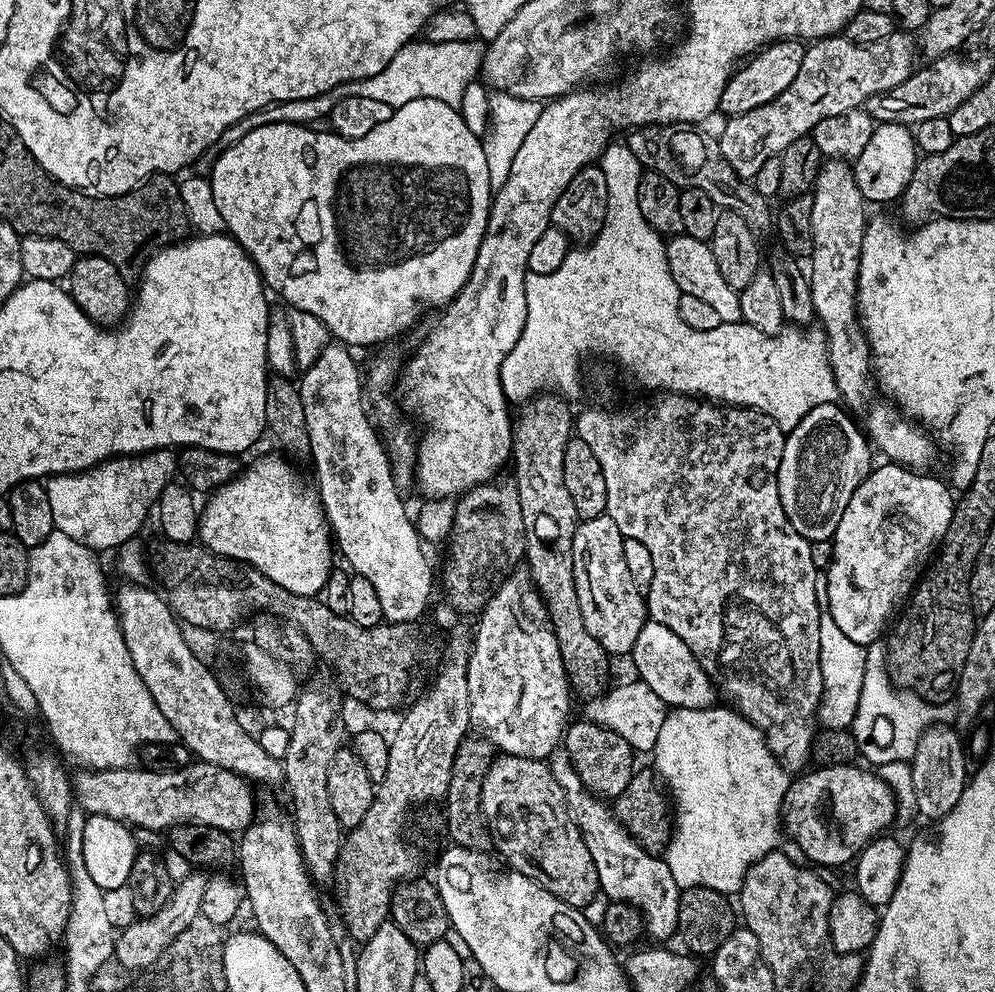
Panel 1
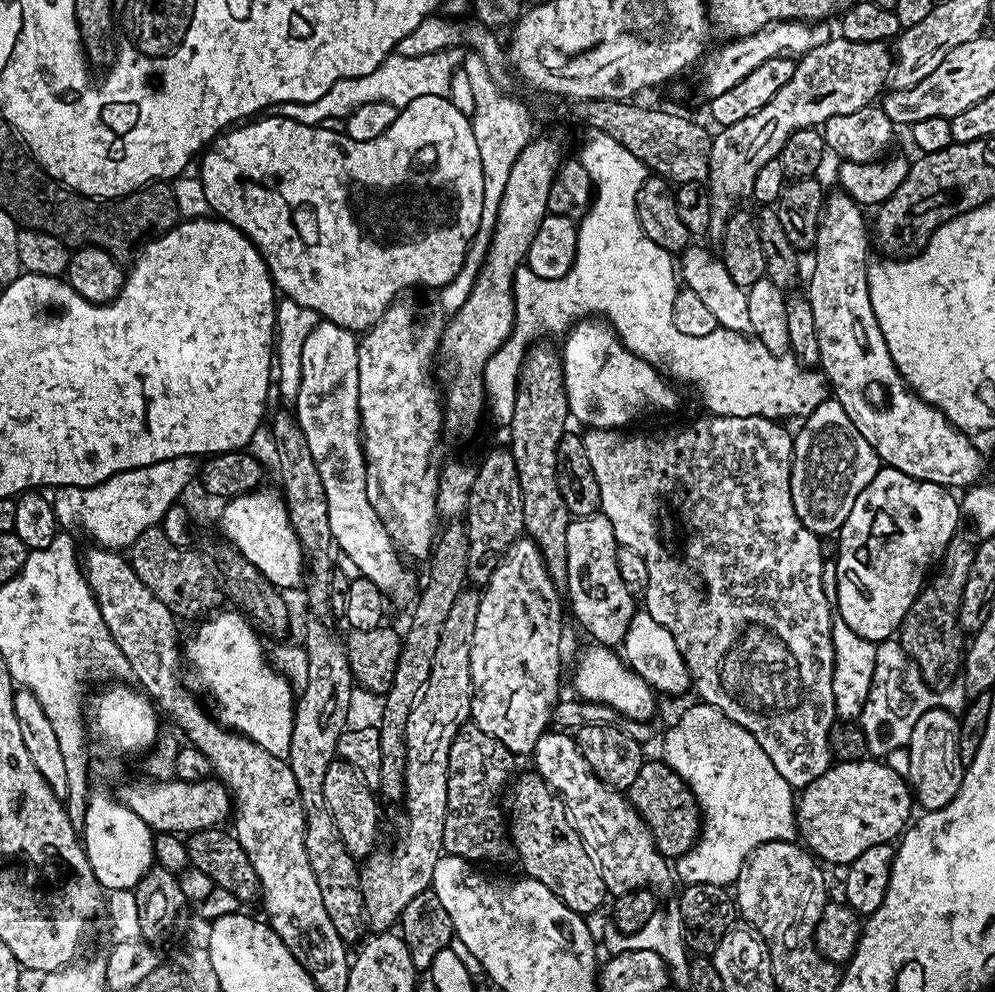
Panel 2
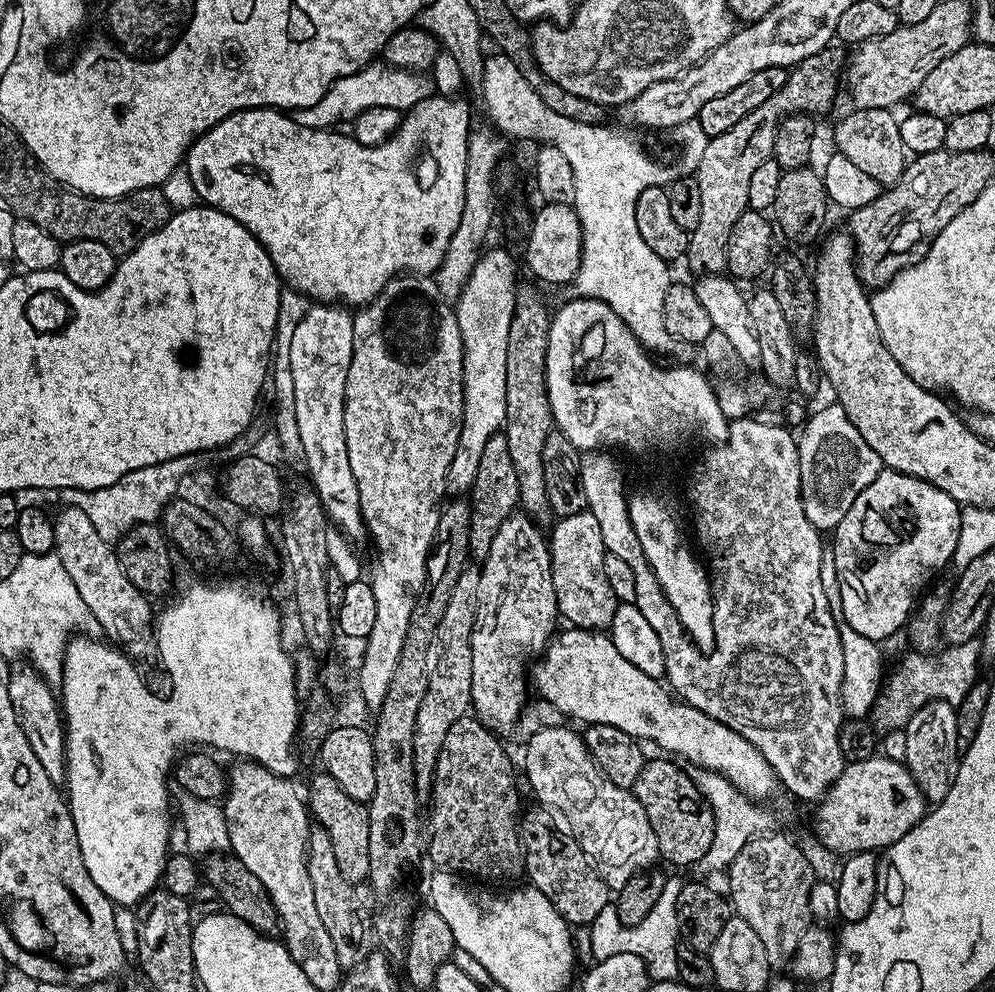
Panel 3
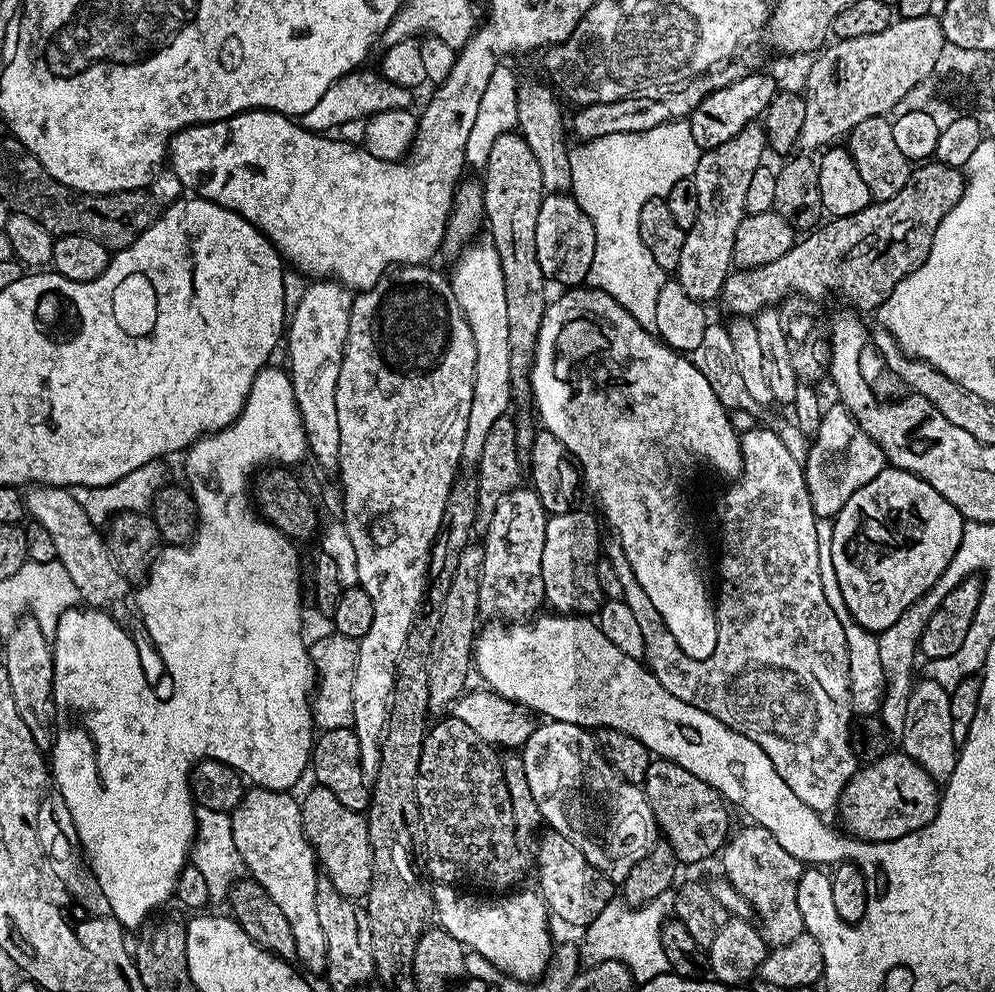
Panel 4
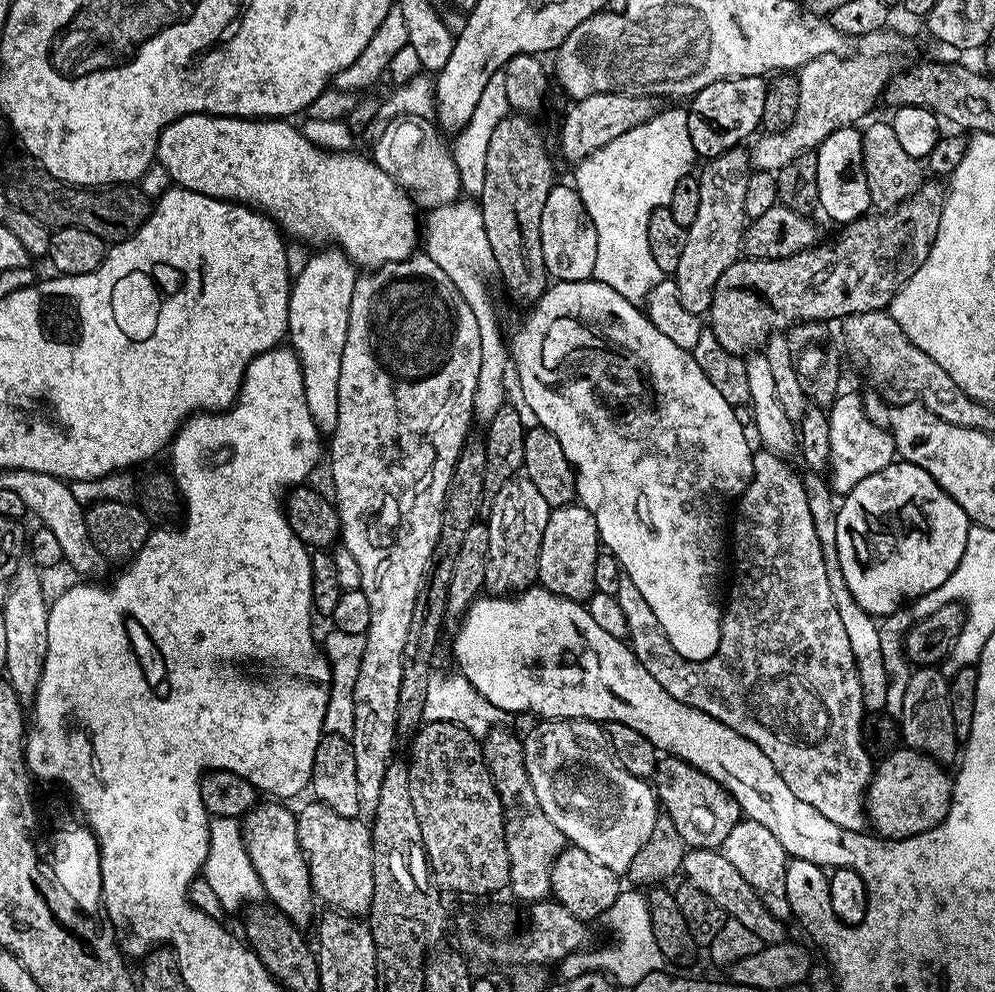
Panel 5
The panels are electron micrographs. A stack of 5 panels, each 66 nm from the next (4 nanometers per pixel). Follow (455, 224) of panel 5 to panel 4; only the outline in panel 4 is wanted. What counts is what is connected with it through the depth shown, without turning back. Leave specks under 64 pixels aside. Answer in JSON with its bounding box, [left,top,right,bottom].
[450,239,510,372]

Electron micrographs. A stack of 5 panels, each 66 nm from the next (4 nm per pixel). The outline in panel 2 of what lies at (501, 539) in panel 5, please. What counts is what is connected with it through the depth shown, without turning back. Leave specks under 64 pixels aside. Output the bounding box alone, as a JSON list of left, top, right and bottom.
[470,538,566,754]

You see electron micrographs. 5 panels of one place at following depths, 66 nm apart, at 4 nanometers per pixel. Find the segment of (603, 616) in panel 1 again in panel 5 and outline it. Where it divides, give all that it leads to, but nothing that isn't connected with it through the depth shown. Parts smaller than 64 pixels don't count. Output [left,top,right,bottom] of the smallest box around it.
[538,502,602,602]

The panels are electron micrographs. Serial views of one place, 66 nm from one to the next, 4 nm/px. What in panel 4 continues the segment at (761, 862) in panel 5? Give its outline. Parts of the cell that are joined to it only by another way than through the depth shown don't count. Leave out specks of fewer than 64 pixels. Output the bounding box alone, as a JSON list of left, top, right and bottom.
[722,826,804,948]

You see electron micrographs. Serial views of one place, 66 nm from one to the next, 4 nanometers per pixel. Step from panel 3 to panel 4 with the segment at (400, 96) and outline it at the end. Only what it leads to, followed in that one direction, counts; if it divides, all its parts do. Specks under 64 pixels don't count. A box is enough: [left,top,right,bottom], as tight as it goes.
[298,68,413,134]

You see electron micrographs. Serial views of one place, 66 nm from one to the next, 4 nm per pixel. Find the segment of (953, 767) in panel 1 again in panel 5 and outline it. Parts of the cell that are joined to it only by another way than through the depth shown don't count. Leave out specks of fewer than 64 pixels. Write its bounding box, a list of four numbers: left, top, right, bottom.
[900,667,958,764]

